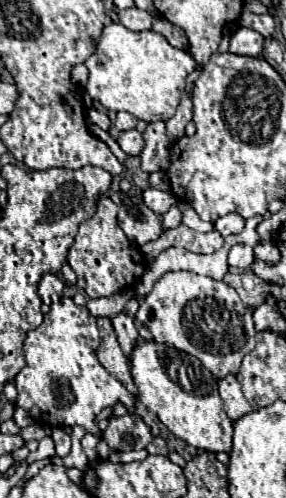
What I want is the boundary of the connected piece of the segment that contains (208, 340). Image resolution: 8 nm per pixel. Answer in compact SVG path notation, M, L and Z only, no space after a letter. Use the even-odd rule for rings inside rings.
M168 272L140 304L134 324L142 340L154 340L196 356L214 378L238 374L242 356L254 350L256 330L240 296L224 282L194 272Z

